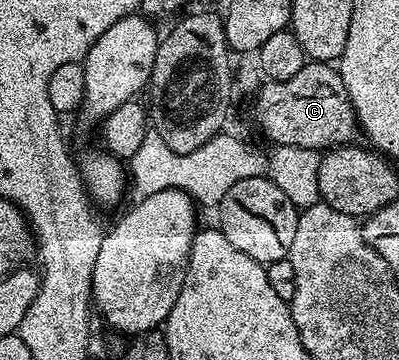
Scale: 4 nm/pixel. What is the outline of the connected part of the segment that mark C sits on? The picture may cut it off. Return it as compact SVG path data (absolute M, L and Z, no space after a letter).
M309 60L291 80L266 81L264 85L253 102L253 118L273 146L325 152L350 145L359 134L357 113L353 111L347 88L330 63Z

